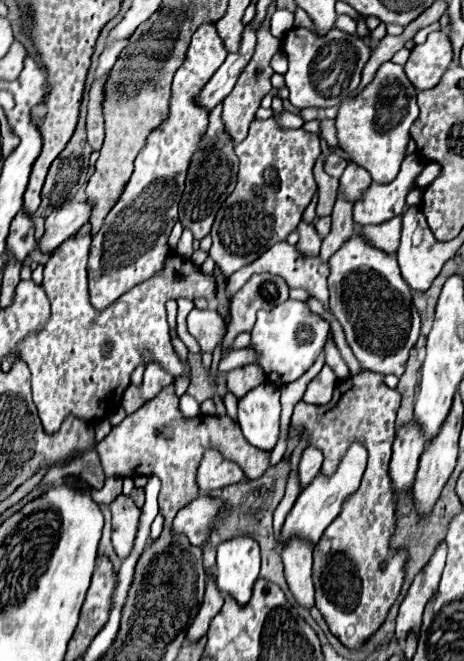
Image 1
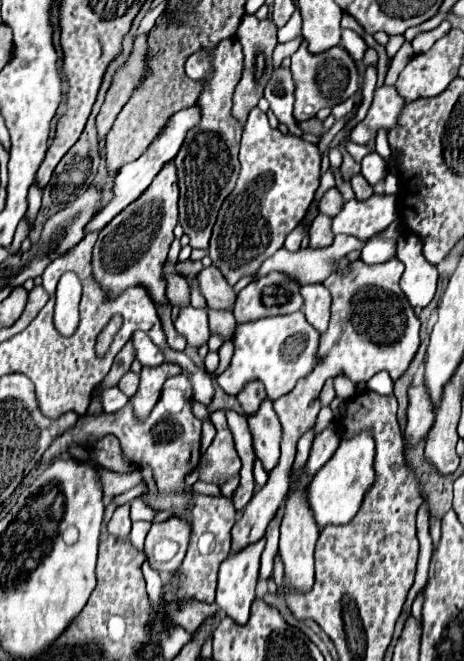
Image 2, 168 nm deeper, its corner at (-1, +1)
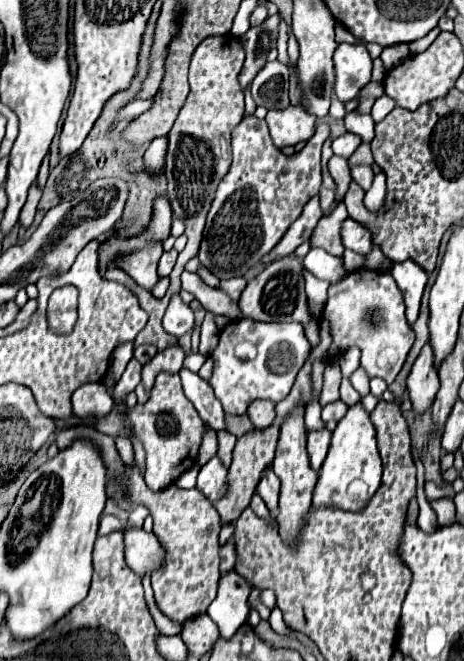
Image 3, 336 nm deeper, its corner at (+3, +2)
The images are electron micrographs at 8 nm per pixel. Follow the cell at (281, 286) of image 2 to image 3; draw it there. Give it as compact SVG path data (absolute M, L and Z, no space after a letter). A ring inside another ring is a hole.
M289 255L289 257L283 257L275 263L271 263L269 267L265 267L265 271L261 275L251 279L247 283L241 299L239 299L239 307L241 307L243 317L255 319L255 321L263 321L263 323L271 323L271 321L291 323L291 321L297 321L297 323L301 323L311 347L317 347L319 323L309 317L307 297L305 297L305 291L303 291L303 261L297 259L295 255ZM259 291L263 291L263 293L259 293Z

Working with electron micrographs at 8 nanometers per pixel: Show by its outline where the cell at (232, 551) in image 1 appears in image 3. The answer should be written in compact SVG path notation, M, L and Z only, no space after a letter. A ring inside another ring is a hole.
M235 571L221 577L217 597L207 609L209 617L219 627L221 639L231 639L237 633L237 629L243 623L247 623L249 611L251 611L247 597L249 597L251 589L253 587Z

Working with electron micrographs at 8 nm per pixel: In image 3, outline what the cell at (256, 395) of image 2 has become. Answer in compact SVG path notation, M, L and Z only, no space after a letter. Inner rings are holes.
M253 401L247 409L249 419L253 421L255 429L263 429L273 425L275 419L275 403L273 401Z

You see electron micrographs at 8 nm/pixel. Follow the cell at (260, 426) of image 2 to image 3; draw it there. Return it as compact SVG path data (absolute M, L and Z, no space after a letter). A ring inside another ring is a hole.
M267 469L263 473L263 479L261 479L259 487L257 487L257 493L265 501L267 509L271 513L275 513L277 507L279 507L279 477L273 473L273 469Z

